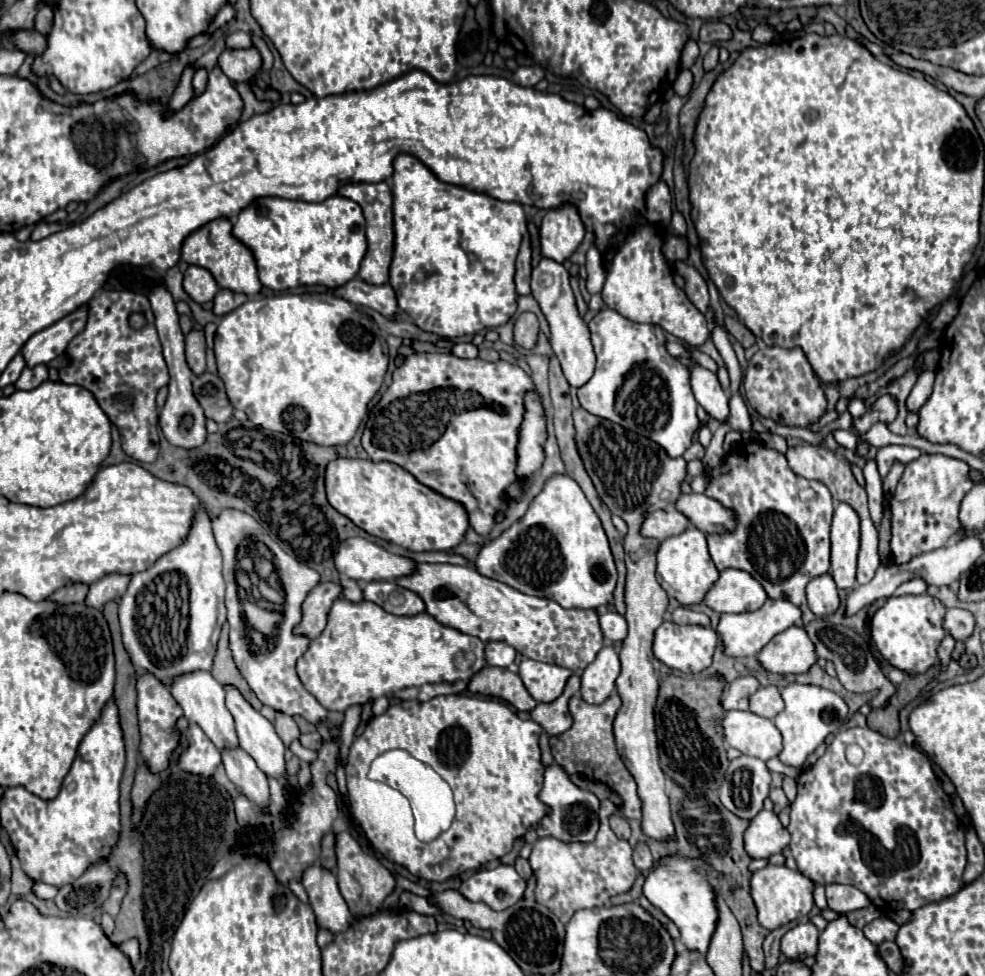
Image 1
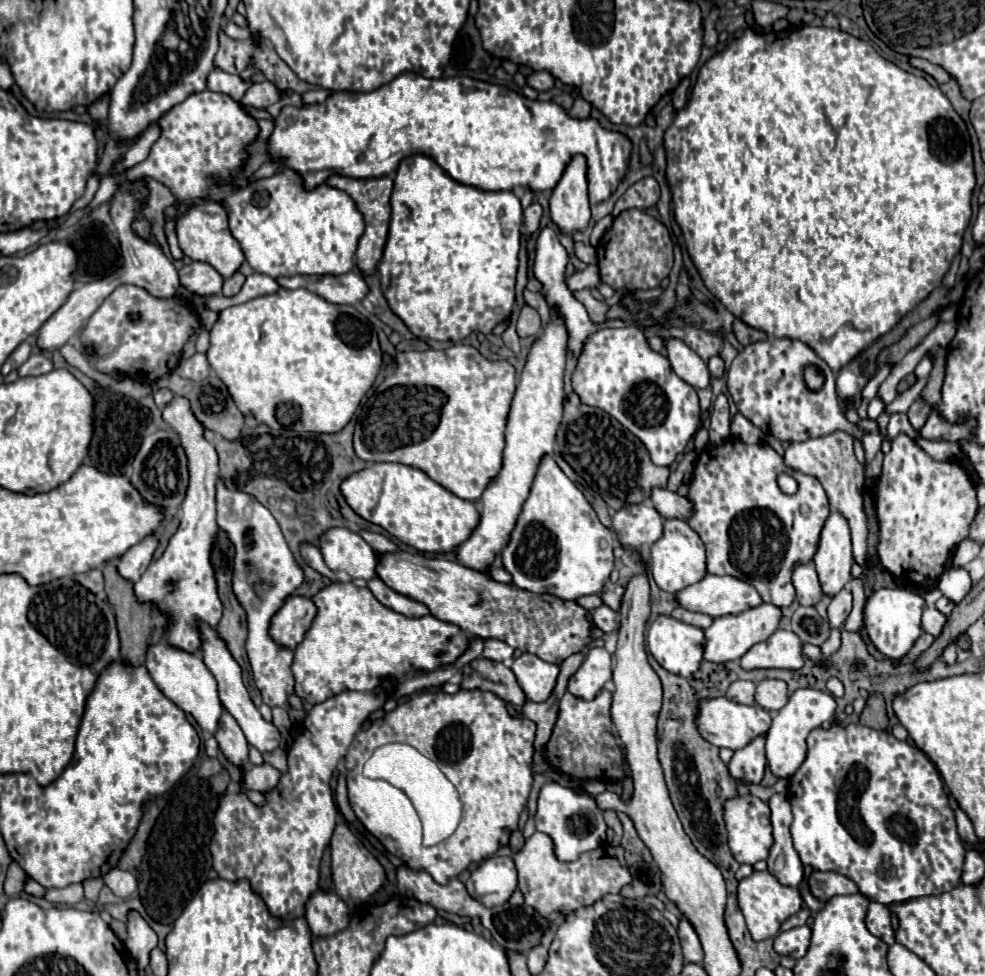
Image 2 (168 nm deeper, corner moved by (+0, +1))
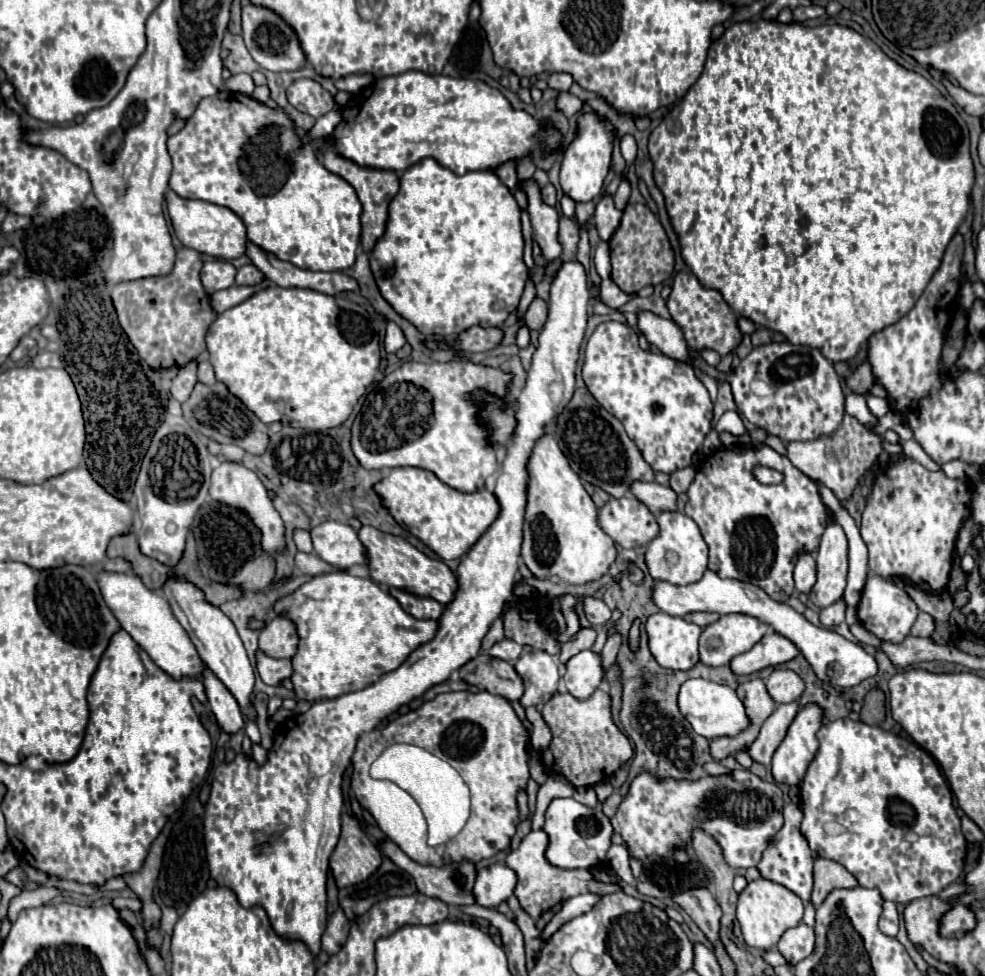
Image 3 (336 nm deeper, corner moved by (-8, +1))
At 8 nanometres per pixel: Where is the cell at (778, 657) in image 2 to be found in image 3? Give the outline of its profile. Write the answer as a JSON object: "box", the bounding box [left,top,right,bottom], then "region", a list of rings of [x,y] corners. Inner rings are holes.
{"box":[730,632,798,674],"region":[[[766,632],[764,638],[748,652],[738,654],[730,662],[734,674],[754,674],[766,666],[778,666],[798,656],[798,648],[784,636],[776,632]]]}

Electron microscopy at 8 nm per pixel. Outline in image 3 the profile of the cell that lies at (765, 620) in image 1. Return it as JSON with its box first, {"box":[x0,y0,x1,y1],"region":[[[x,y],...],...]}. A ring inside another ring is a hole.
{"box":[700,614,768,666],"region":[[[726,614],[700,636],[700,662],[706,666],[728,666],[730,660],[748,652],[766,634],[768,626],[752,616]]]}

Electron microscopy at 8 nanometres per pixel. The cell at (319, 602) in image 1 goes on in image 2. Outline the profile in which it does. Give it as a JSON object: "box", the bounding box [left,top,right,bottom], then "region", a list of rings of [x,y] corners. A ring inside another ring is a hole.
{"box":[270,594,318,650],"region":[[[298,594],[290,596],[280,612],[272,618],[270,634],[278,644],[294,650],[304,640],[316,614],[318,608],[310,598]]]}

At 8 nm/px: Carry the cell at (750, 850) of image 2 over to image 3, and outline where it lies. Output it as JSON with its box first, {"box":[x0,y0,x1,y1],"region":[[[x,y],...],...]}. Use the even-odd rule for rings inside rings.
{"box":[610,770,782,868],"region":[[[732,770],[730,774],[708,776],[698,780],[658,780],[650,772],[640,772],[610,818],[628,848],[630,858],[646,860],[648,856],[666,856],[676,848],[692,844],[692,830],[704,830],[716,838],[724,860],[732,868],[756,866],[768,842],[782,828],[782,790],[750,770]]]}

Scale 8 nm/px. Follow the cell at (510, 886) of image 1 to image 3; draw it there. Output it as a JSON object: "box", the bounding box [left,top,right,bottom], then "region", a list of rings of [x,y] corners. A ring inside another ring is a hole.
{"box":[474,862,516,908],"region":[[[496,862],[488,868],[480,868],[474,884],[476,904],[496,908],[500,902],[512,896],[514,886],[516,886],[516,874],[506,864]]]}

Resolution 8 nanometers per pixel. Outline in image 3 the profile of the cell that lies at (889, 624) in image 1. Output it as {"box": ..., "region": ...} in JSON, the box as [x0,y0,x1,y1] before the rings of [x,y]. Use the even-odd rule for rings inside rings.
{"box":[856,574,920,642],"region":[[[870,574],[862,588],[856,616],[858,616],[858,622],[864,624],[864,628],[868,632],[872,632],[874,636],[878,636],[880,640],[902,642],[906,636],[910,636],[910,628],[912,628],[918,612],[920,612],[918,606],[912,602],[912,598],[904,590],[900,590],[896,584],[892,584],[886,578]]]}

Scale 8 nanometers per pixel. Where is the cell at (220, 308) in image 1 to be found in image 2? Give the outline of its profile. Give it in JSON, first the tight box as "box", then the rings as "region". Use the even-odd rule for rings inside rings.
{"box":[222,272,244,296],"region":[[[236,272],[232,278],[224,280],[222,294],[224,294],[224,296],[236,296],[236,294],[240,292],[242,284],[244,284],[244,274],[242,274],[242,272]]]}

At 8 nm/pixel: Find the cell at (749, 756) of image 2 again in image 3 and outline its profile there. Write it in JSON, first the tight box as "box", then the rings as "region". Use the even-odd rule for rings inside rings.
{"box":[748,700,798,764],"region":[[[798,700],[790,702],[790,704],[780,704],[762,724],[758,738],[754,740],[754,744],[750,746],[748,754],[752,756],[752,760],[762,762],[762,764],[770,764],[774,750],[780,746],[780,742],[786,736],[788,726],[792,724],[794,716],[798,714]]]}

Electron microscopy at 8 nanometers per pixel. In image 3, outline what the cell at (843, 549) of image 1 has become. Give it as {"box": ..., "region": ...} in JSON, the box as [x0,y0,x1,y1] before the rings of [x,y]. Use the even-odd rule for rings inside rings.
{"box":[810,522,848,608],"region":[[[832,522],[826,532],[822,534],[820,548],[816,550],[816,564],[818,564],[818,574],[816,574],[816,584],[810,590],[810,600],[818,608],[826,608],[834,604],[836,600],[842,598],[842,592],[846,588],[846,572],[848,572],[848,540],[840,524]]]}

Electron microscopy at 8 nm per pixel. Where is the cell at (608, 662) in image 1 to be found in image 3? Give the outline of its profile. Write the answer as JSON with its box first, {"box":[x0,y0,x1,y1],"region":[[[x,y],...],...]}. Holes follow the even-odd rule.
{"box":[564,650,604,698],"region":[[[582,650],[566,662],[564,682],[566,690],[574,698],[588,698],[602,682],[604,670],[600,664],[600,656],[592,650]]]}

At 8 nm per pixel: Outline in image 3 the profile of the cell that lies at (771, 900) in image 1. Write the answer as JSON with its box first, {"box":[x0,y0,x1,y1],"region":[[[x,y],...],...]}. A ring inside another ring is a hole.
{"box":[736,878,804,950],"region":[[[758,878],[758,880],[750,882],[744,888],[744,892],[740,894],[738,908],[736,908],[736,918],[740,922],[742,936],[744,936],[744,942],[748,946],[760,948],[760,950],[770,950],[770,948],[774,948],[778,944],[780,936],[788,928],[800,924],[802,912],[804,912],[804,904],[796,894],[792,894],[788,888],[784,888],[780,884]]]}

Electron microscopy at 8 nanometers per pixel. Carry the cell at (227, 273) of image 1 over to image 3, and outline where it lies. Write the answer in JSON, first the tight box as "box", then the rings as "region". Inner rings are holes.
{"box":[164,190,246,260],"region":[[[168,190],[164,196],[166,196],[168,214],[172,220],[174,234],[178,236],[178,240],[186,248],[198,250],[198,252],[214,256],[214,258],[224,258],[224,260],[234,260],[234,258],[244,254],[244,250],[246,250],[246,226],[232,210],[218,206],[218,204],[204,202],[204,200],[180,198],[174,190]]]}

